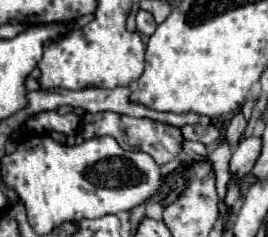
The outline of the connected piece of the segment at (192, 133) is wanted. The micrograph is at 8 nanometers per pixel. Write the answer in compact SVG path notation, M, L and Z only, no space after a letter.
M201 118L201 122L197 122L197 124L183 126L181 132L183 132L185 140L195 140L195 142L201 142L205 146L215 144L219 140L219 136L221 136L221 132L211 124L209 118Z

